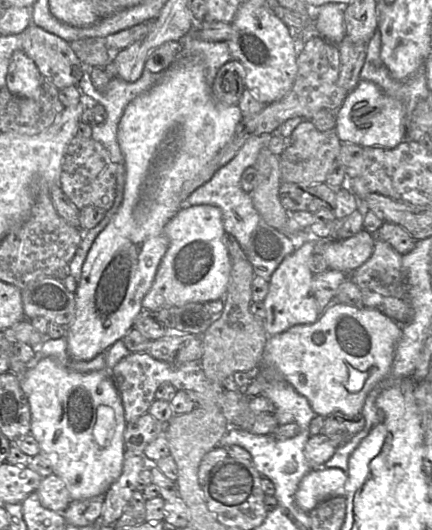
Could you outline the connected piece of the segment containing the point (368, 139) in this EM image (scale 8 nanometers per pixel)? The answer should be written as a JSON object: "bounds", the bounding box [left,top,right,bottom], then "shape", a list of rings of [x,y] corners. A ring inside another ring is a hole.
{"bounds":[334,80,407,149],"shape":[[[360,80],[347,94],[335,112],[335,121],[334,130],[342,143],[353,143],[363,148],[392,149],[406,139],[407,114],[404,104],[371,81]]]}

